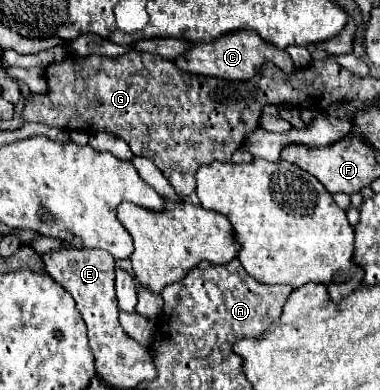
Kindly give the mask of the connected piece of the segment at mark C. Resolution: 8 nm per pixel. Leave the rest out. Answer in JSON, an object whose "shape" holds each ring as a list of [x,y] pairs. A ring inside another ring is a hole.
{"shape":[[[235,31],[229,35],[223,35],[215,41],[209,43],[197,43],[193,45],[191,53],[185,53],[183,57],[175,59],[175,63],[189,73],[195,75],[207,75],[207,77],[219,77],[219,79],[229,79],[229,81],[247,81],[253,77],[255,71],[263,67],[265,61],[275,63],[283,73],[293,73],[295,65],[287,51],[281,51],[273,45],[267,45],[255,31]]]}

